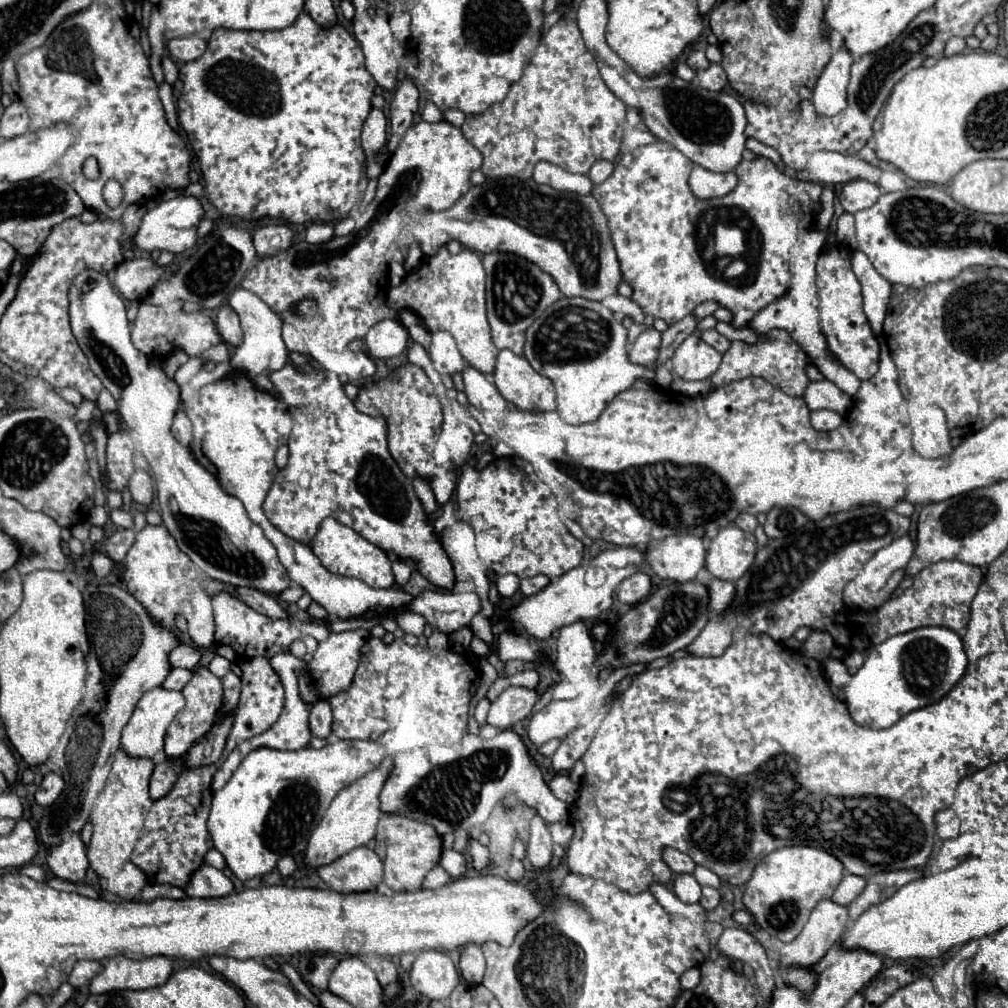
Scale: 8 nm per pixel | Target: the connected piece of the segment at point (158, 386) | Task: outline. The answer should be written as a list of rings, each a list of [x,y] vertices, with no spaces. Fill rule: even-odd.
[[[83,270],[75,276],[69,296],[73,336],[87,356],[93,374],[99,376],[103,386],[117,400],[121,420],[133,432],[139,450],[149,462],[161,504],[163,526],[175,538],[179,550],[213,580],[233,586],[249,586],[273,596],[283,592],[289,586],[289,576],[263,530],[249,520],[243,504],[227,494],[217,478],[193,458],[191,450],[175,442],[171,422],[179,402],[179,388],[153,366],[149,356],[141,354],[131,344],[125,302],[109,282],[107,274]]]

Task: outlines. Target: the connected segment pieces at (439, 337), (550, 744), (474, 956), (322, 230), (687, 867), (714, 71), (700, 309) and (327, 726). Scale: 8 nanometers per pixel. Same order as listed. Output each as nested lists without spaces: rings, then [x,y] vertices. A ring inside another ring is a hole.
[[[435,332],[433,334],[429,354],[431,354],[435,370],[443,376],[461,374],[467,368],[463,356],[459,354],[457,344],[449,332]]]
[[[551,738],[551,740],[547,740],[545,744],[541,744],[541,746],[536,746],[539,753],[549,758],[553,758],[553,754],[557,752],[557,748],[559,748],[559,744],[561,744],[561,740],[563,738]]]
[[[467,944],[459,956],[459,972],[469,986],[477,986],[483,982],[485,974],[485,958],[477,944]]]
[[[313,224],[307,228],[307,242],[325,242],[331,238],[331,230],[325,224]]]
[[[663,848],[663,862],[665,862],[665,864],[671,868],[671,872],[675,872],[675,874],[683,874],[683,872],[691,874],[693,868],[695,868],[695,862],[693,862],[687,854],[683,854],[683,852],[675,850],[675,848]]]
[[[711,64],[707,70],[699,70],[697,80],[705,90],[711,90],[711,92],[719,92],[727,86],[725,70],[719,64]]]
[[[703,302],[703,304],[699,304],[699,306],[693,310],[693,314],[695,314],[697,320],[701,320],[701,318],[705,318],[705,316],[711,316],[717,308],[719,308],[717,302]]]
[[[321,700],[311,706],[309,728],[311,728],[311,734],[317,738],[327,740],[331,736],[331,708],[327,700]]]

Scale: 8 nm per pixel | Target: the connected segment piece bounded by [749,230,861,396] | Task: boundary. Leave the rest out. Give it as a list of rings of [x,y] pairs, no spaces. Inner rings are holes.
[[[811,230],[803,244],[793,252],[793,258],[791,258],[791,284],[789,284],[789,290],[783,298],[775,300],[773,304],[769,304],[765,310],[761,310],[751,322],[749,322],[749,328],[753,328],[755,332],[759,334],[767,334],[769,330],[785,330],[789,332],[789,336],[803,348],[803,352],[811,358],[811,362],[821,370],[821,374],[831,380],[833,384],[837,384],[845,394],[855,394],[857,388],[859,388],[859,378],[847,370],[829,350],[827,346],[827,340],[823,338],[821,330],[819,330],[819,296],[817,296],[817,284],[815,284],[815,264],[809,264],[809,260],[817,260],[819,254],[821,254],[821,248],[825,244],[825,232],[823,230]],[[809,236],[813,236],[813,240],[809,240]]]

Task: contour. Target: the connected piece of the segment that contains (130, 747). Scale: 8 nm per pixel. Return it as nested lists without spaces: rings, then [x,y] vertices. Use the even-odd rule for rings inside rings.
[[[155,688],[155,690],[145,692],[143,698],[137,702],[131,720],[123,728],[123,734],[121,734],[123,752],[133,758],[153,758],[157,752],[163,750],[163,738],[165,738],[167,726],[171,724],[175,714],[183,708],[185,708],[185,698],[181,692],[163,690],[163,688]]]

